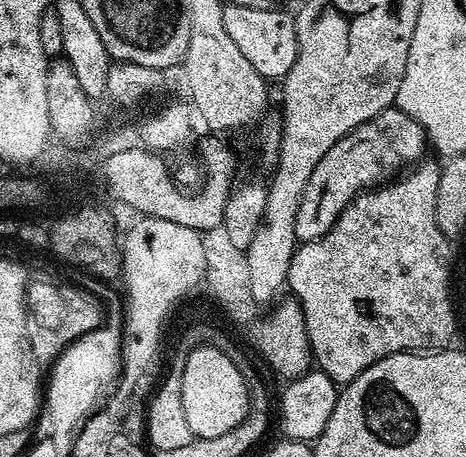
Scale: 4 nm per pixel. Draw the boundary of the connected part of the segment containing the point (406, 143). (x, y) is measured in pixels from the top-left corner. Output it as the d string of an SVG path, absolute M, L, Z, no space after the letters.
M395 106L379 112L349 136L334 142L334 146L326 150L326 158L314 166L310 182L306 182L306 190L298 206L298 218L294 218L297 241L322 238L322 234L335 226L336 219L343 214L348 203L361 192L391 181L401 170L415 165L425 155L424 144L426 148L424 127Z

